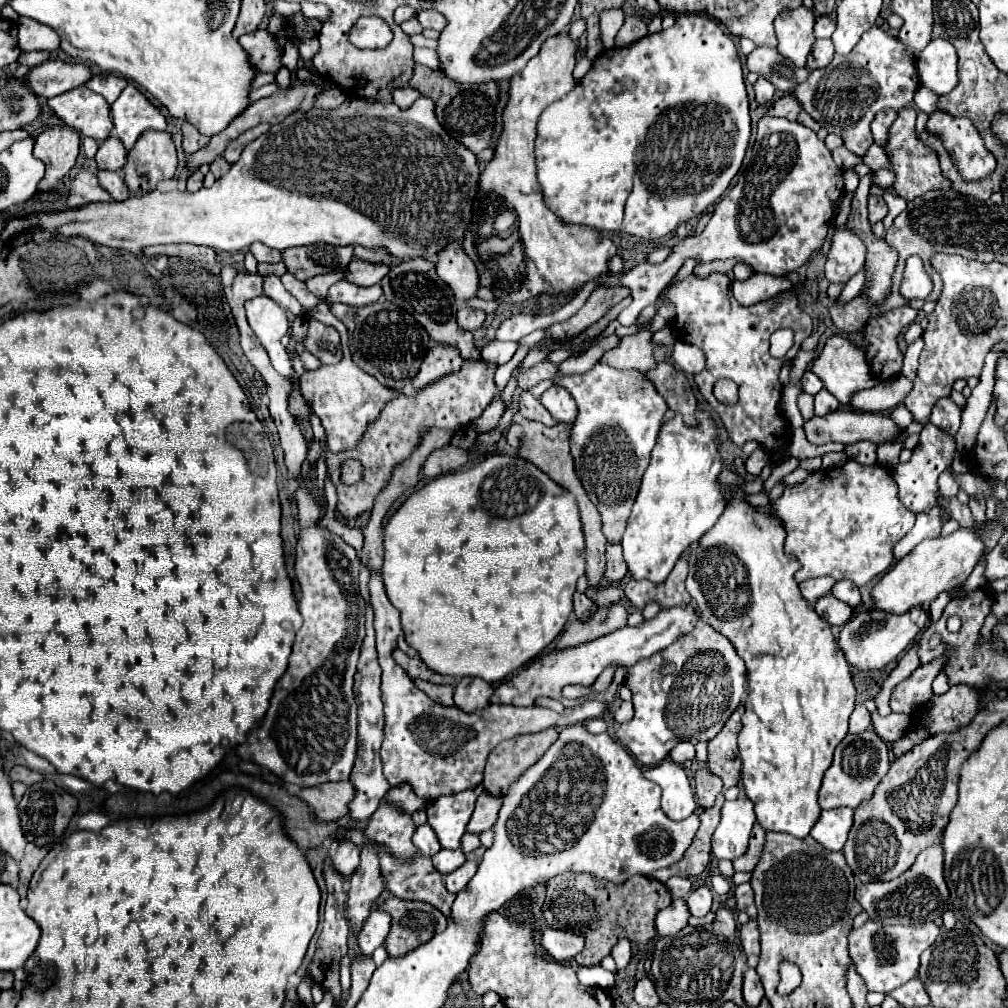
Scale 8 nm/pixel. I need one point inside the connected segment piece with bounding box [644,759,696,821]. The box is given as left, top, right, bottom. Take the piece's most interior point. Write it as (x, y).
(678, 802)

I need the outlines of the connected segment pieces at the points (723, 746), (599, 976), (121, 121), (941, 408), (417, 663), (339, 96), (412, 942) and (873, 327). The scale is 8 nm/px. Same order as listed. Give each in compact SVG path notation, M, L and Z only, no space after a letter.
M740 705L738 711L734 711L734 715L726 721L726 727L708 743L706 769L724 781L724 789L730 789L740 781L740 757L736 737L742 727L742 711L744 707Z
M600 965L585 967L581 966L577 970L577 977L583 985L606 988L615 985L615 974L607 971Z
M132 83L126 85L112 105L112 119L116 135L122 139L126 149L132 149L146 129L166 129L166 117Z
M944 397L944 399L936 401L930 421L934 425L938 425L940 429L948 431L950 435L956 435L956 431L960 427L960 415L962 415L962 409L950 397Z
M394 649L392 653L394 661L412 677L420 677L420 679L426 679L426 681L432 681L432 683L442 683L442 685L456 685L456 679L448 677L448 675L440 675L440 673L434 673L432 669L428 669L418 657L408 657L404 655L400 649Z
M332 85L332 89L328 87L326 91L322 91L318 97L316 97L316 103L314 103L314 109L336 109L344 103L346 95Z
M390 897L382 901L378 909L392 915L392 927L386 937L386 951L392 959L424 945L436 933L442 933L448 925L446 917L438 909L420 901L402 901Z
M902 305L876 319L868 319L860 329L864 339L868 341L866 355L876 355L876 361L870 361L876 379L892 379L902 371L902 353L898 349L896 337L916 319L916 315L916 309Z

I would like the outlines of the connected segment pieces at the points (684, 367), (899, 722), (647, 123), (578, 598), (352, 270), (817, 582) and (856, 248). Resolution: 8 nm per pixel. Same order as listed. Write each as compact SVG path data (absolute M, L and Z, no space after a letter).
M676 343L674 351L672 351L674 363L680 371L688 373L688 375L696 375L704 369L706 365L706 355L702 349L688 345L688 343Z
M878 711L872 713L872 725L876 729L876 733L886 741L886 743L896 743L900 737L904 737L906 727L910 723L908 715L896 715L890 713L888 717L880 717Z
M686 13L666 31L598 55L574 89L542 111L534 155L544 203L564 223L660 239L680 223L704 215L722 197L740 171L750 136L748 97L734 41L716 21Z
M584 593L574 595L574 615L576 615L576 619L586 621L594 615L594 611L596 611L596 605L594 605L592 599L588 599Z
M352 259L350 265L346 267L346 273L344 273L344 279L354 283L354 285L362 285L362 287L370 287L370 285L376 285L382 281L382 277L388 273L388 265L384 263L368 263L368 261L358 261L358 259Z
M830 577L808 579L808 581L802 581L802 583L800 583L800 593L802 593L802 597L812 605L816 599L824 597L826 593L830 593L830 589L832 589L834 583L836 583L836 581L830 579Z
M836 227L832 233L832 243L826 259L826 279L830 283L848 281L854 273L864 267L866 247L854 231L846 231L846 227Z

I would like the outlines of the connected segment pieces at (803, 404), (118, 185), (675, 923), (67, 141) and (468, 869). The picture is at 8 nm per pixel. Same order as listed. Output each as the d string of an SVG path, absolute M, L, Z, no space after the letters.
M802 391L798 395L798 409L800 409L802 417L812 417L814 415L814 397Z
M98 171L98 183L102 189L106 189L114 201L120 201L120 199L126 199L130 197L130 191L128 187L124 185L124 179L118 171Z
M674 899L670 907L658 911L656 915L656 931L658 935L674 935L678 931L682 931L688 925L690 913L688 913L688 905L684 899Z
M52 125L34 139L34 157L46 165L42 191L54 187L76 165L80 137L78 129L70 125Z
M466 861L456 871L448 873L444 877L444 885L446 885L446 889L450 893L458 893L460 889L464 889L468 885L468 881L474 877L474 873L476 873L476 863L474 861Z

